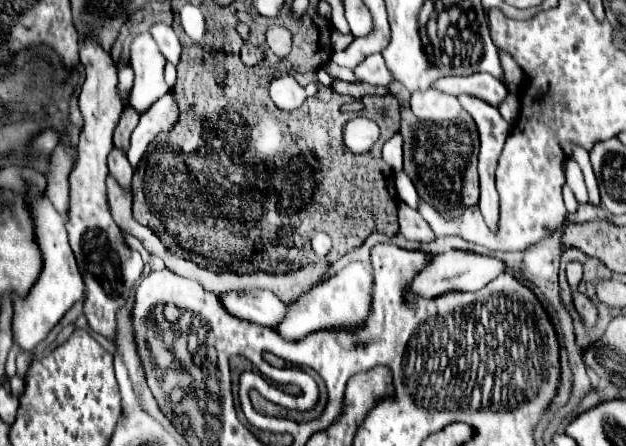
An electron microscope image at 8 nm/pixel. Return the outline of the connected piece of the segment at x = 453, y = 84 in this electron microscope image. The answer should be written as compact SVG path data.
M471 74L471 76L445 76L439 78L435 84L435 88L439 88L441 92L447 94L469 94L475 98L481 98L493 106L499 106L501 100L505 100L507 96L507 88L489 74Z

